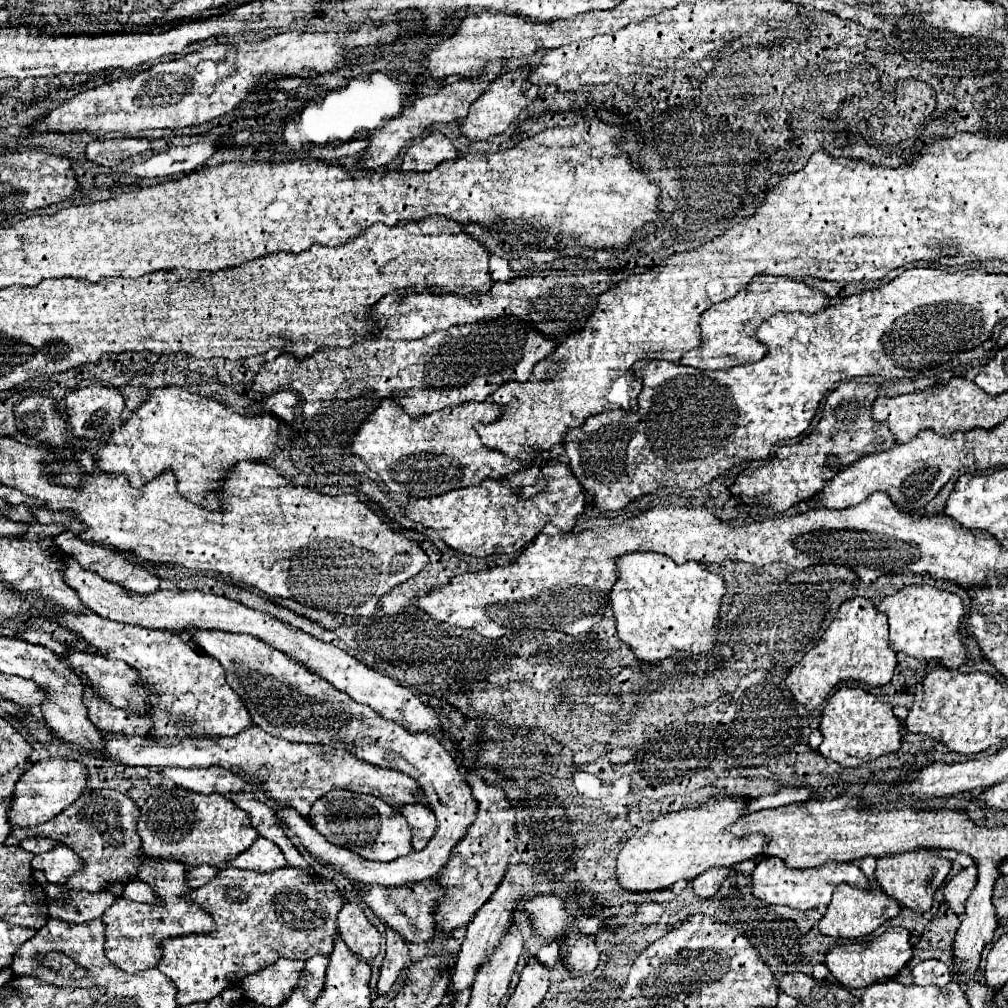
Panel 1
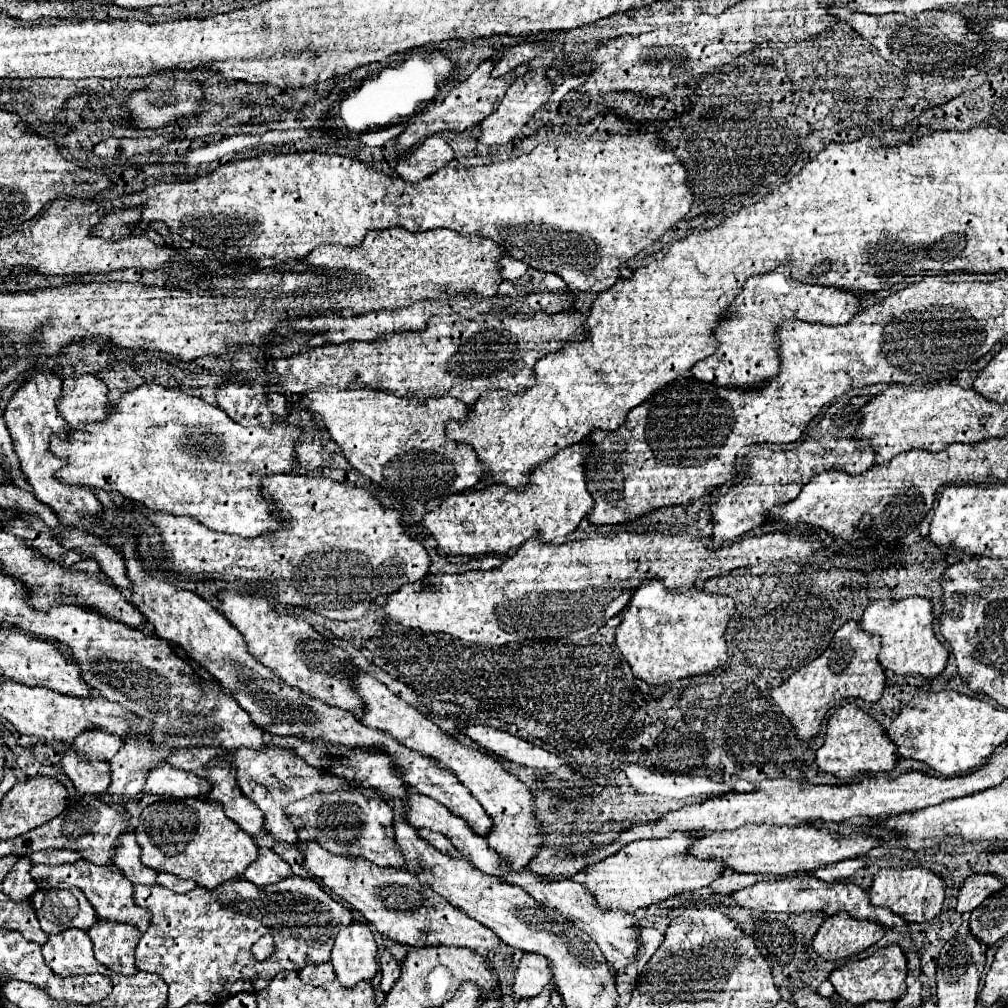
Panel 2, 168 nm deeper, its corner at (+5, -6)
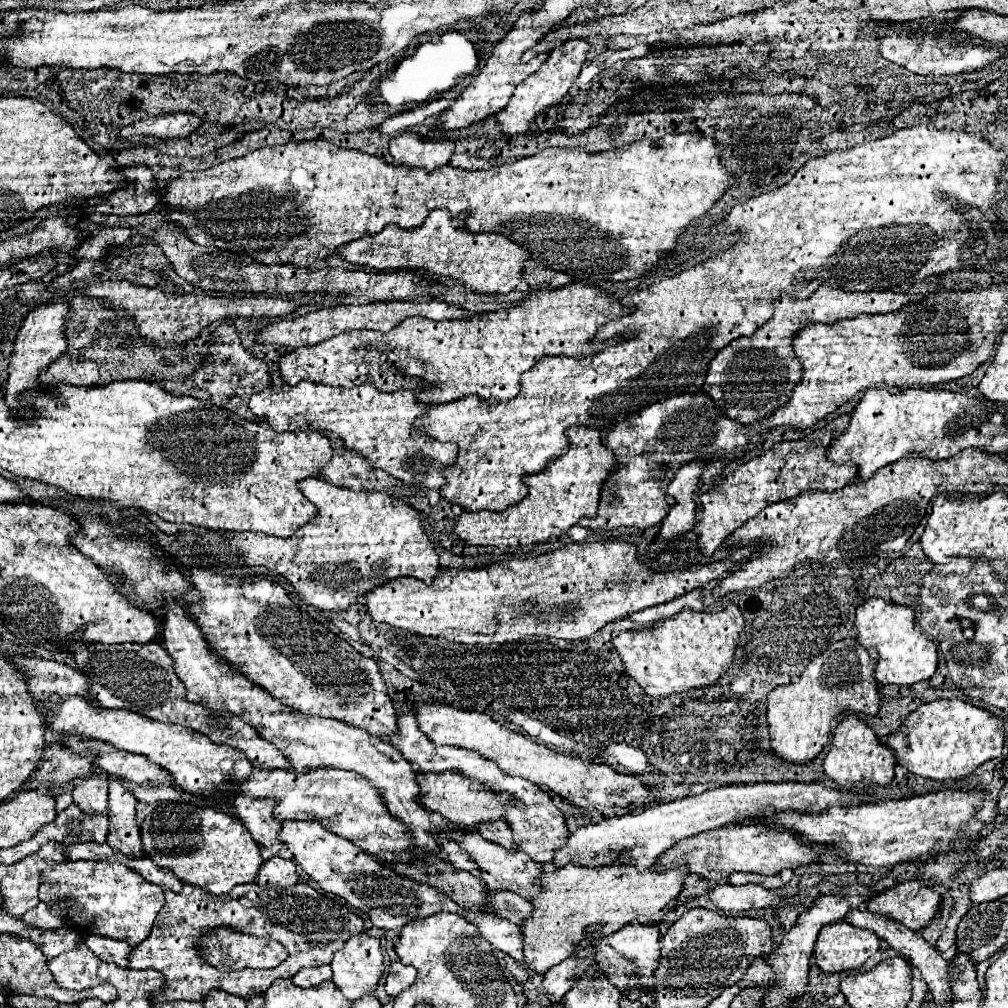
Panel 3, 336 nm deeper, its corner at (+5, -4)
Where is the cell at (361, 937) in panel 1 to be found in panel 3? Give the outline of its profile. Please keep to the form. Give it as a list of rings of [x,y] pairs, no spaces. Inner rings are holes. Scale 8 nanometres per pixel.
[[[366,931],[350,937],[344,947],[334,953],[330,967],[334,971],[332,981],[346,999],[360,999],[372,993],[384,971],[380,941]]]

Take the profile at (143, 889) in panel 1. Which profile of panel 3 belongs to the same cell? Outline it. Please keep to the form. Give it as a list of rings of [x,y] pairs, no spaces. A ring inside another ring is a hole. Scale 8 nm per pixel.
[[[258,883],[236,885],[228,895],[210,895],[202,887],[184,885],[180,893],[164,891],[166,905],[156,915],[152,933],[132,949],[130,969],[158,969],[166,983],[154,1003],[162,1001],[202,1001],[208,991],[222,989],[236,997],[262,995],[276,979],[290,979],[304,967],[328,965],[334,951],[352,935],[364,931],[362,919],[346,905],[318,893],[308,883],[292,887],[260,887]],[[218,927],[232,931],[276,939],[288,951],[288,959],[274,969],[242,969],[234,973],[220,973],[210,967],[200,955],[200,941]]]

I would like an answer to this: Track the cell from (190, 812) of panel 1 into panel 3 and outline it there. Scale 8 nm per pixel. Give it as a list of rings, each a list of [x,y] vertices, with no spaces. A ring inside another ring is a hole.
[[[186,801],[178,803],[164,803],[158,805],[140,825],[142,833],[142,845],[144,853],[158,865],[158,867],[168,867],[174,871],[182,883],[198,885],[204,891],[210,891],[212,895],[224,895],[230,893],[234,885],[238,883],[250,883],[256,879],[258,867],[262,865],[262,855],[258,843],[254,843],[250,831],[240,823],[238,817],[224,813],[220,807],[202,807]]]

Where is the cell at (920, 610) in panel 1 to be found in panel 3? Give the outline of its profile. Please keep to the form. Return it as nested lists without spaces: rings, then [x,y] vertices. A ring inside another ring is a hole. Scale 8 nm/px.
[[[872,597],[862,603],[856,611],[858,641],[876,659],[876,681],[894,685],[914,685],[918,681],[930,679],[938,669],[938,649],[934,641],[924,635],[916,625],[914,609],[908,605],[888,603],[880,597]]]

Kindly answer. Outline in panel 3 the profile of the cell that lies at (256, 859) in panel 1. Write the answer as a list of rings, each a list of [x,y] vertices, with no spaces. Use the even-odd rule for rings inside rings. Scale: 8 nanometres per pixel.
[[[272,857],[266,859],[258,871],[256,877],[258,885],[280,885],[280,887],[290,887],[294,883],[298,883],[298,873],[296,873],[296,865],[290,859],[282,859],[282,857]]]

